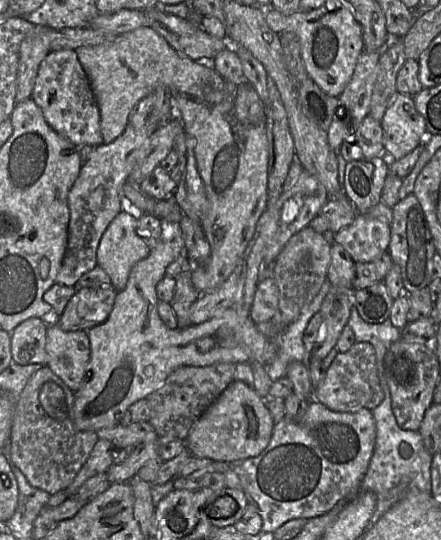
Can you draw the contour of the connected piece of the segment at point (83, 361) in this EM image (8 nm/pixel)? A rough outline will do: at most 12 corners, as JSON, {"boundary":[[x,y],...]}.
{"boundary":[[48,326],[49,368],[75,393],[90,360],[87,331]]}

